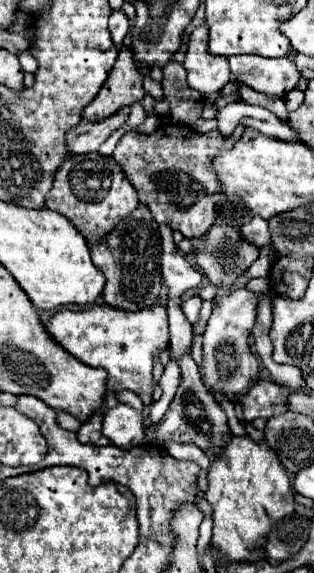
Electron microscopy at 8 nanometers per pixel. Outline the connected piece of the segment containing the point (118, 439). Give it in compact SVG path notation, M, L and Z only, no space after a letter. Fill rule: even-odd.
M128 405L108 409L102 419L102 435L120 449L144 445L144 415Z

